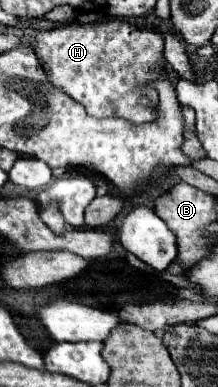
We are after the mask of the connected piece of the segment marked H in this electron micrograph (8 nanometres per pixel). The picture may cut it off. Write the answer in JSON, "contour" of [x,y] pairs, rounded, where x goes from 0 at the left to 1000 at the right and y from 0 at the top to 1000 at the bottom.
{"contour":[[[587,54],[303,65],[183,80],[147,106],[220,209],[376,266],[422,302],[550,302],[606,323],[688,318],[725,302],[716,209],[761,204],[752,101],[725,80],[633,75]]]}

